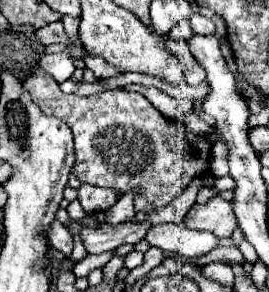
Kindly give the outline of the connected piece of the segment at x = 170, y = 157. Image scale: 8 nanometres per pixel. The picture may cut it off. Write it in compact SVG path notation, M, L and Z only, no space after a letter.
M37 69L33 75L25 79L25 89L31 93L33 101L39 105L39 109L45 115L53 115L59 119L65 119L65 123L71 127L75 137L75 171L83 183L95 183L99 187L111 187L117 193L125 193L131 187L141 187L143 193L139 193L134 199L136 212L151 213L153 209L165 207L171 203L193 177L203 175L209 169L211 161L211 143L203 135L195 135L183 127L177 119L165 119L141 93L129 93L125 89L113 89L113 91L101 91L89 97L81 95L67 95L59 89L59 85L45 75L41 69Z

